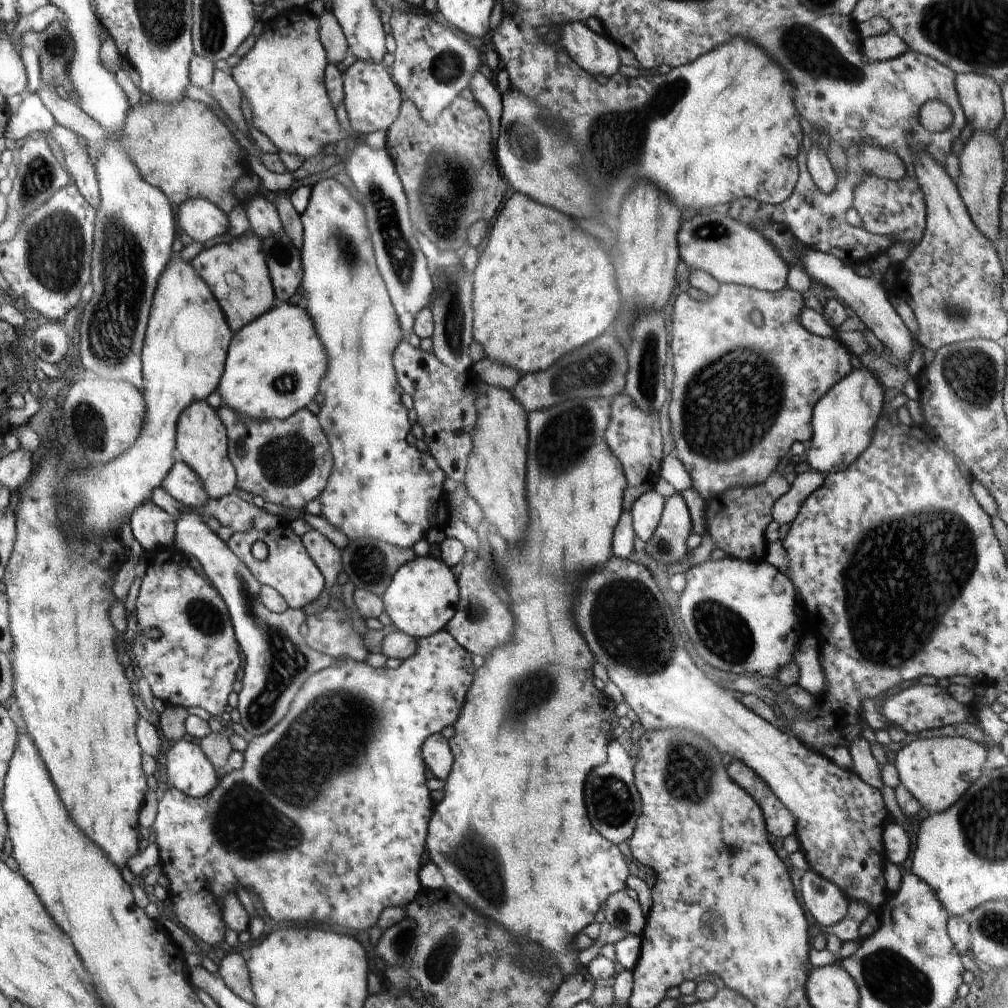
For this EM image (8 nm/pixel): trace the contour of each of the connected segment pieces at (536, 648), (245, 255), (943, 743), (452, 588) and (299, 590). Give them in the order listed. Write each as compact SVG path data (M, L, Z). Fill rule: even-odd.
M575 398L572 400L562 401L552 408L544 410L535 410L527 413L527 471L526 471L526 490L527 505L529 506L529 525L525 530L525 541L520 541L517 545L508 546L507 557L501 558L493 553L493 567L490 570L498 579L499 583L506 588L510 596L510 610L514 614L514 638L510 644L500 646L494 650L486 662L475 669L473 681L470 683L463 705L460 707L458 716L453 722L454 735L447 738L452 754L453 763L450 774L446 777L442 792L442 800L434 804L434 814L428 824L428 836L426 836L425 852L428 854L429 861L434 864L437 871L444 877L447 888L452 893L456 893L468 906L474 910L482 912L484 917L488 917L492 922L506 928L511 934L522 934L523 940L532 940L536 945L544 948L543 952L548 954L548 961L543 963L549 965L552 961L563 972L562 978L569 977L580 966L578 960L578 951L570 947L570 942L588 924L595 922L595 914L600 910L602 902L622 889L627 889L627 878L630 876L630 868L626 858L620 854L618 846L613 842L608 842L604 836L600 836L590 820L586 818L586 806L584 806L584 782L588 772L594 766L600 766L606 762L606 746L610 740L610 720L614 716L614 704L602 694L600 690L592 684L592 666L594 666L594 656L588 650L582 634L578 632L574 618L572 618L572 604L574 604L574 594L578 588L578 578L586 570L592 568L602 568L608 558L612 556L612 532L623 513L623 494L627 485L626 477L622 468L622 463L617 456L608 448L604 433L610 422L610 400L594 400L594 398Z
M249 232L233 239L232 242L218 242L217 245L202 250L197 257L190 261L190 265L210 286L228 326L235 333L255 318L272 310L275 294L260 238ZM230 271L236 271L243 278L245 287L235 288L226 284L226 274L230 274Z
M916 737L898 752L895 765L901 783L921 802L928 812L955 805L970 785L989 767L986 745L964 737Z
M431 554L417 556L412 562L407 562L398 568L392 580L389 581L382 599L385 611L389 614L396 629L415 639L429 637L431 634L444 629L456 612L460 593L458 581L454 575L454 567L446 564L442 558L434 557Z
M283 522L269 531L249 530L248 532L235 532L227 541L230 550L250 569L261 585L275 588L289 604L291 609L302 609L306 604L314 602L324 590L326 580L322 571L316 566L313 558L307 553L301 537L296 535L290 524ZM264 542L268 548L268 556L258 561L252 555L252 544Z

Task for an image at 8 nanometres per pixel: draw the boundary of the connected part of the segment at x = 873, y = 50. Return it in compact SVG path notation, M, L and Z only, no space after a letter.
M894 32L862 38L861 52L868 61L887 61L902 56L909 48Z

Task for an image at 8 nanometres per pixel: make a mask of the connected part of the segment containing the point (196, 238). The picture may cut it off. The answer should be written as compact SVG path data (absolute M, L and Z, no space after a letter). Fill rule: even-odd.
M202 197L186 199L177 208L175 218L179 232L188 234L193 242L200 242L200 244L228 233L228 215L214 203L206 201Z

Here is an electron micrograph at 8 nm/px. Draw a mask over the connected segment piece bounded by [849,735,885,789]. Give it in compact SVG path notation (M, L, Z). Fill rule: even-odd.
M858 735L850 744L849 751L853 760L853 771L866 784L880 789L885 784L881 779L881 767L870 751L869 742Z

